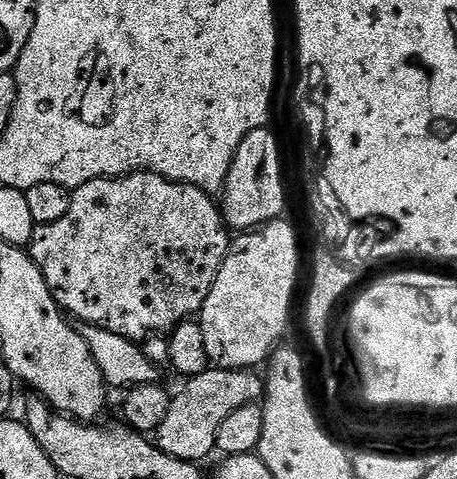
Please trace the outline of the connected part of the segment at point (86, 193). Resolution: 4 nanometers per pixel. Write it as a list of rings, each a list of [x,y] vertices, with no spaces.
[[[129,173],[125,177],[97,177],[91,183],[83,183],[78,189],[72,190],[71,207],[67,207],[67,215],[59,219],[59,223],[39,225],[33,230],[33,238],[27,246],[27,252],[32,257],[35,267],[43,275],[51,295],[57,305],[70,318],[86,325],[98,325],[107,331],[115,331],[115,335],[123,335],[123,339],[143,343],[154,335],[168,335],[179,323],[190,320],[200,314],[204,300],[211,292],[219,267],[223,267],[223,259],[227,259],[231,244],[231,233],[222,217],[218,202],[210,194],[199,187],[191,187],[187,183],[179,183],[154,173]]]

